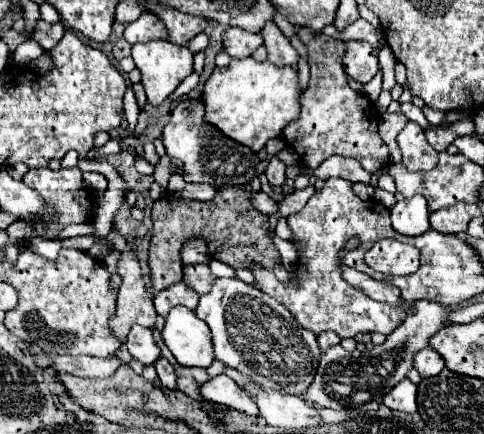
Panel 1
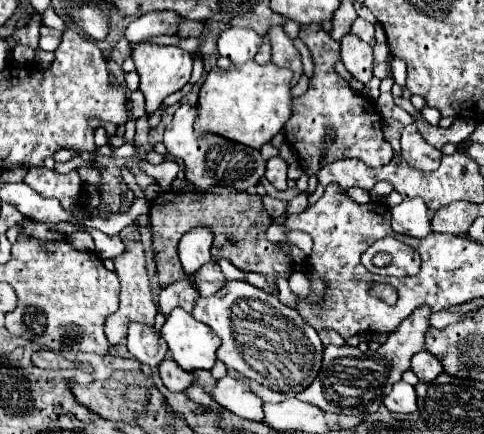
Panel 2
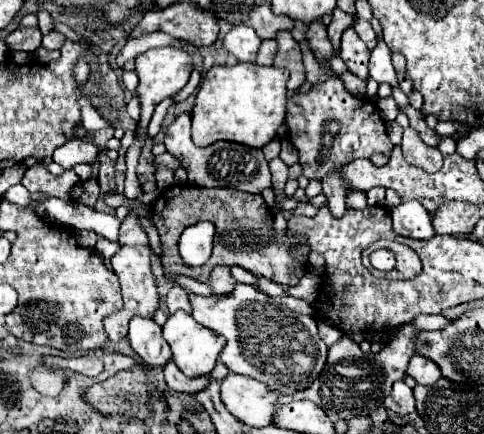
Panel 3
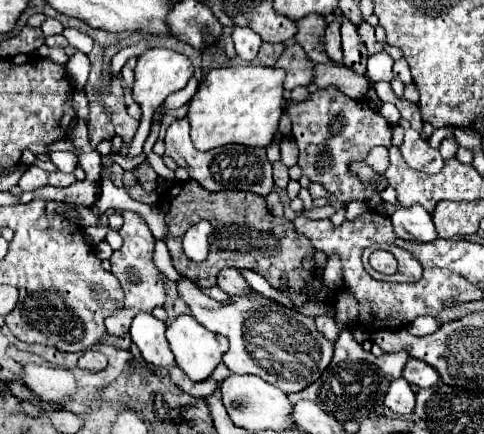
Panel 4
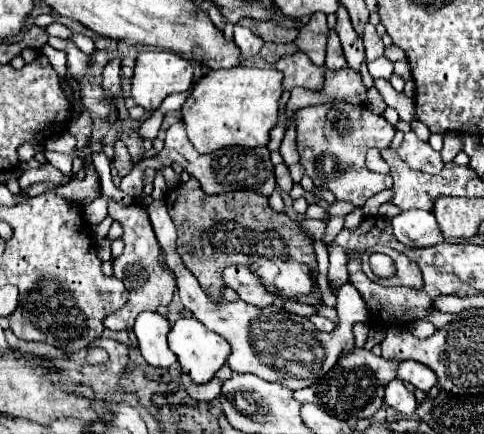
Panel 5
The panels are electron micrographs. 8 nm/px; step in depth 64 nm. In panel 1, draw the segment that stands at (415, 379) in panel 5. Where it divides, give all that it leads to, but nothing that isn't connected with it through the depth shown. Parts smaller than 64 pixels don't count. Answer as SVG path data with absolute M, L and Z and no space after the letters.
M424 348L414 356L414 368L420 372L422 378L430 378L430 376L436 376L444 368L444 360L440 358L436 350Z

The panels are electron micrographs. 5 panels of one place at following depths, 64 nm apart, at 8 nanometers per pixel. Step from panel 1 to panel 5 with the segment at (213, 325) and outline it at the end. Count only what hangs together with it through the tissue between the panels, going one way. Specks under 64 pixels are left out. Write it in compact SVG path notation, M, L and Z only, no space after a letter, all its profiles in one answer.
M154 200L152 204L146 206L146 210L150 214L150 222L154 226L156 238L160 242L162 250L166 252L166 264L176 274L176 286L178 286L182 304L208 330L212 330L228 340L228 344L232 346L232 354L228 356L228 366L234 372L256 374L268 382L278 382L292 390L300 390L300 388L312 386L320 380L320 368L322 368L322 372L330 372L342 354L354 350L352 324L358 321L367 321L369 310L358 290L350 282L346 282L336 293L336 308L338 308L340 324L330 334L318 332L308 318L290 314L280 306L252 308L252 304L244 304L244 300L228 302L222 306L212 304L206 298L206 294L202 292L194 274L182 264L182 258L176 252L176 248L172 248L172 244L176 244L176 226L168 216L164 200Z

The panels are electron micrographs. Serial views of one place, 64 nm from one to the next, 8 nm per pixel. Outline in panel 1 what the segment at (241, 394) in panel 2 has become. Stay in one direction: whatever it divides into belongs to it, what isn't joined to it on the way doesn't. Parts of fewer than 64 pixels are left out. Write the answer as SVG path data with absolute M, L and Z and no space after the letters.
M226 374L216 376L212 380L208 380L206 384L200 386L200 394L216 404L228 406L232 410L240 410L246 416L258 416L258 406L256 402L248 396L248 392L244 392L232 378L228 378Z

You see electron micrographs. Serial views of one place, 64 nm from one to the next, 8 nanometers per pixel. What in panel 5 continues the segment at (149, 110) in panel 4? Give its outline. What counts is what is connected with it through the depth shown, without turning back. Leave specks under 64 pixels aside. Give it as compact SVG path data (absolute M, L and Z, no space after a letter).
M148 50L138 54L134 76L132 76L132 98L144 110L154 112L166 96L176 92L186 92L190 84L192 84L192 64L182 56L164 50Z

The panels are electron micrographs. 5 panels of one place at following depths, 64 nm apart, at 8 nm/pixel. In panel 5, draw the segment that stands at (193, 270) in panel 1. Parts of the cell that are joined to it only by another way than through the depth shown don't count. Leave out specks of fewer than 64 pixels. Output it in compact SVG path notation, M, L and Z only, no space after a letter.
M238 264L238 266L228 266L224 270L224 282L228 288L234 288L240 298L252 306L258 308L266 308L270 304L274 304L274 296L270 292L264 290L260 278L256 272L252 272L248 266Z

